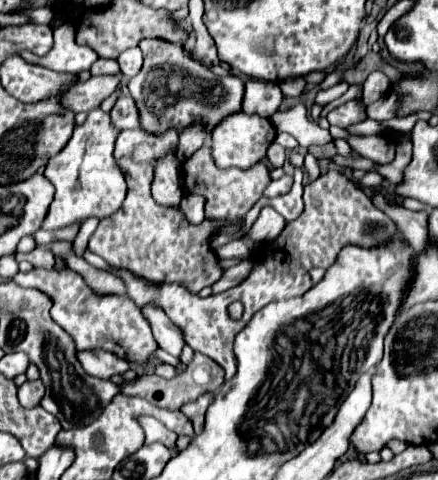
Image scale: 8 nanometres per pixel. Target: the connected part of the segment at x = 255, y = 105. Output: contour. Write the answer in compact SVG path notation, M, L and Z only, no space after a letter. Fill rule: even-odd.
M249 80L245 82L245 98L243 98L243 112L257 114L261 118L271 118L283 100L283 92L279 84L263 82L263 80Z

